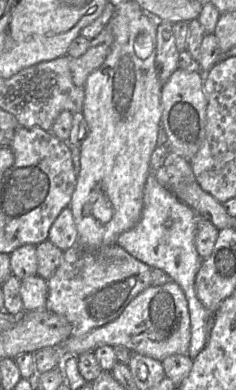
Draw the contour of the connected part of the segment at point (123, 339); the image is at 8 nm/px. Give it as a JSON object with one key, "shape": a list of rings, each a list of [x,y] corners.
{"shape":[[[173,280],[161,285],[150,286],[138,294],[112,322],[91,330],[79,337],[69,337],[57,349],[62,356],[74,356],[85,352],[92,352],[95,348],[104,345],[123,345],[132,352],[140,353],[162,361],[173,354],[188,355],[191,339],[191,324],[188,302],[183,289]]]}

